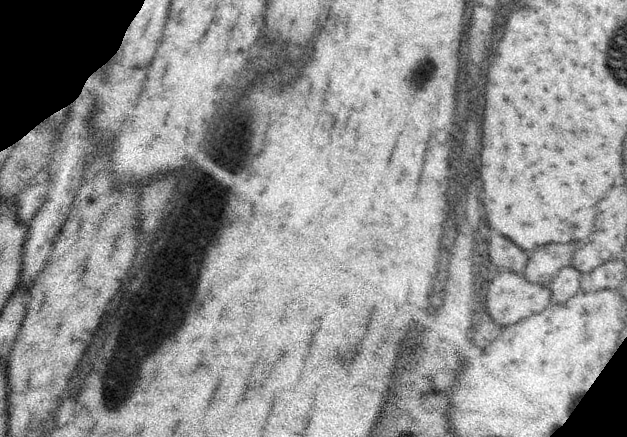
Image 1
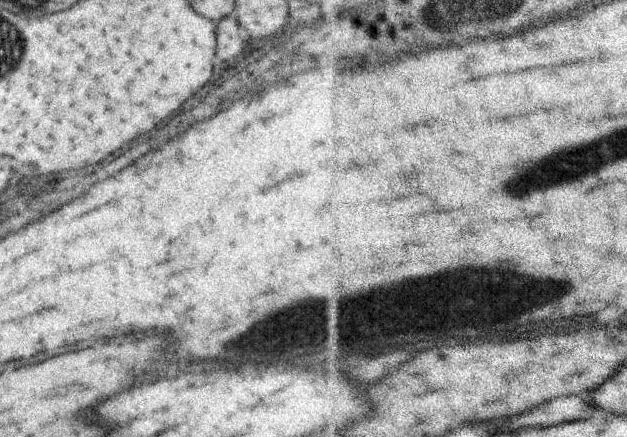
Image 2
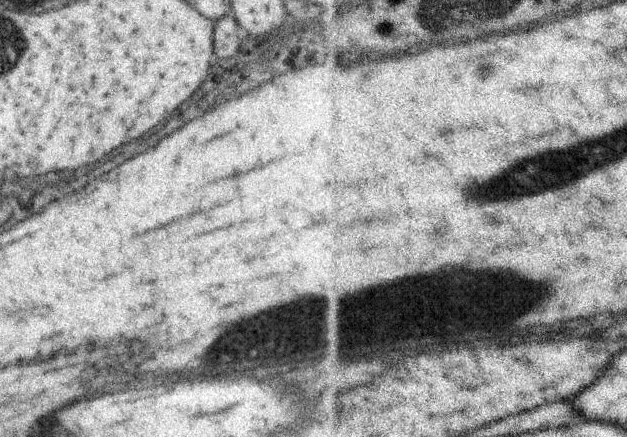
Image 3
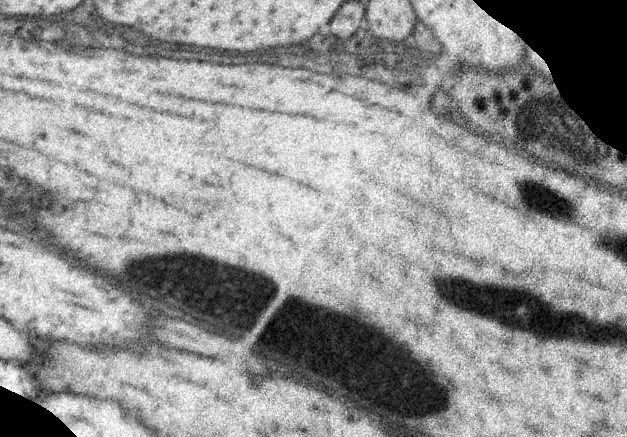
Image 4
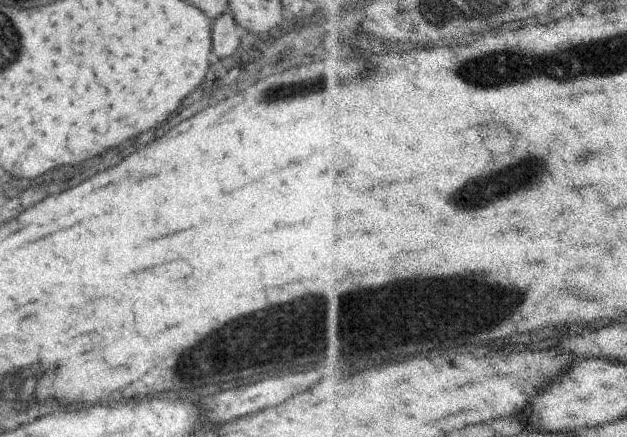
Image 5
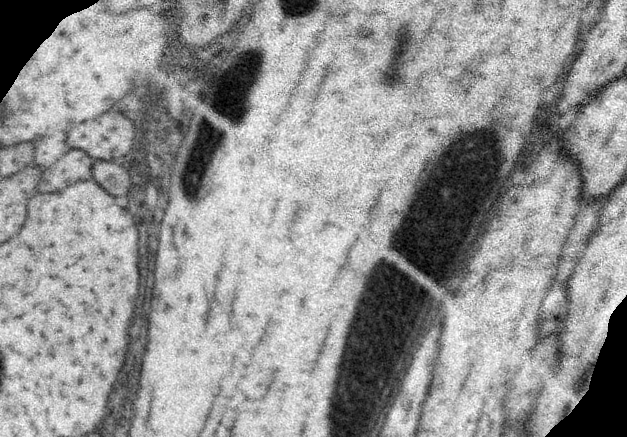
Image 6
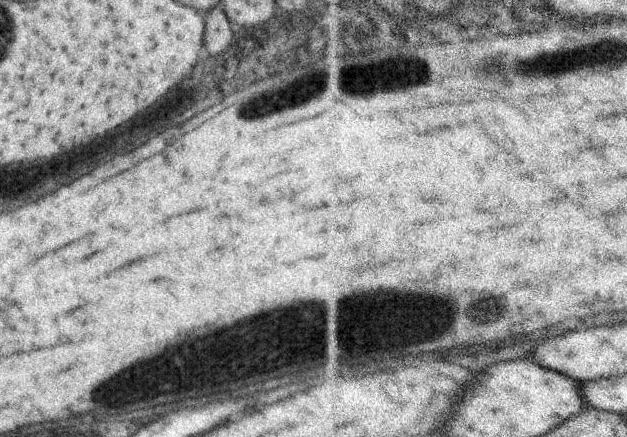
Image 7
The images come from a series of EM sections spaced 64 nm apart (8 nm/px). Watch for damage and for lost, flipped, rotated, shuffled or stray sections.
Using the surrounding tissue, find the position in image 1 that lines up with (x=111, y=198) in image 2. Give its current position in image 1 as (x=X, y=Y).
(x=448, y=66)

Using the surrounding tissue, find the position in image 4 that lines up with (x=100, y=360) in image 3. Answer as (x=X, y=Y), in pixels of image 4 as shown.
(x=57, y=209)

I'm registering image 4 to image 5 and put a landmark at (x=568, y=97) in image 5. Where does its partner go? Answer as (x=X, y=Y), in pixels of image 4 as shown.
(x=591, y=268)

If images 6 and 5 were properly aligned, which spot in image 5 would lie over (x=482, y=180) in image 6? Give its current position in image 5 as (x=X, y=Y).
(x=447, y=328)

